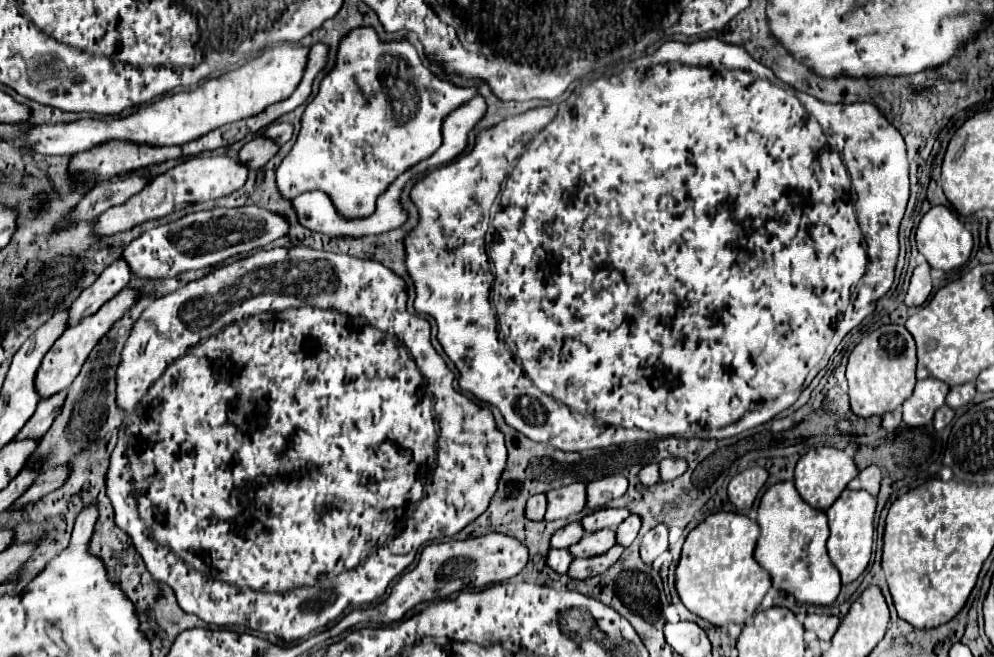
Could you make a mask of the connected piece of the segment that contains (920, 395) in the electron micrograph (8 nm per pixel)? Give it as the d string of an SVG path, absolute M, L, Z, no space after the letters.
M926 378L916 382L912 396L902 404L902 420L908 426L926 426L932 424L934 412L944 406L950 386L938 382L936 378Z

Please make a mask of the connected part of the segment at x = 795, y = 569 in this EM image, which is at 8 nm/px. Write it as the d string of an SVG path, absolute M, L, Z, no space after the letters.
M778 482L760 498L758 526L760 536L754 548L754 560L770 574L772 588L802 604L830 606L840 592L840 574L826 554L826 514L808 506L796 492L794 482Z

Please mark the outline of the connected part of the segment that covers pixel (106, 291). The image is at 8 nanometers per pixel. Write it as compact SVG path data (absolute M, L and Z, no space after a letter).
M116 260L114 264L110 264L100 276L98 280L88 286L70 306L68 310L68 320L66 320L66 328L76 326L82 318L94 314L104 302L108 302L110 298L114 298L122 288L126 288L130 280L130 270L128 264L124 260Z

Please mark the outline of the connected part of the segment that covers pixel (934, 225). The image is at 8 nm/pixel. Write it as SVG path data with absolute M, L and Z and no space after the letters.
M934 206L924 214L924 218L916 228L916 248L928 260L930 268L950 272L954 268L960 268L968 260L972 252L972 234L964 228L964 224L950 208Z

